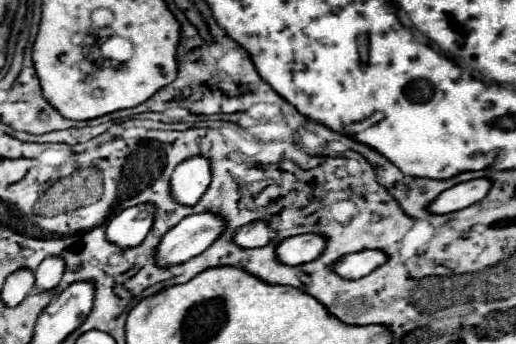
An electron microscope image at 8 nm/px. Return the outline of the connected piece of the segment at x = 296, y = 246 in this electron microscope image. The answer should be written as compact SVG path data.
M301 234L285 238L277 244L275 256L281 264L287 266L299 266L305 262L315 260L325 248L325 240L317 234Z

